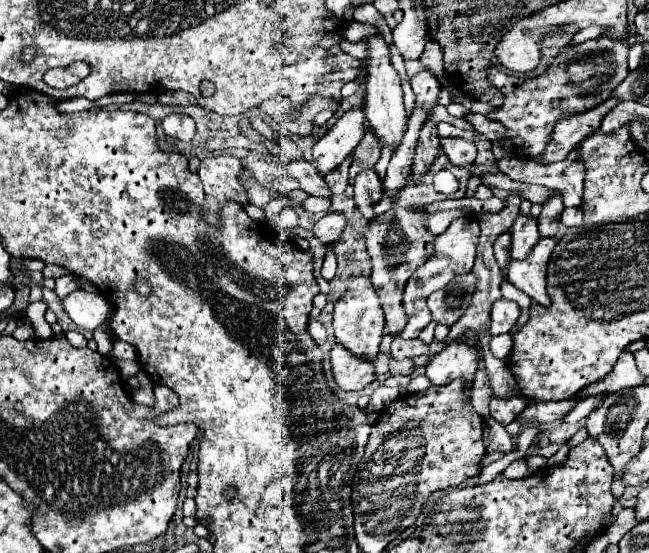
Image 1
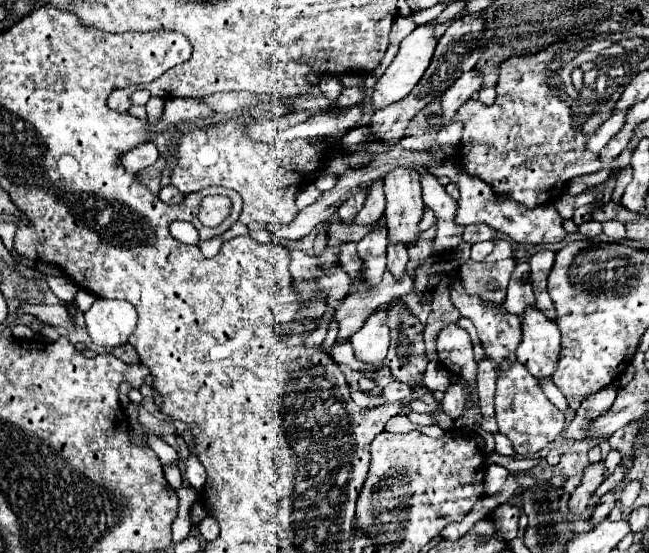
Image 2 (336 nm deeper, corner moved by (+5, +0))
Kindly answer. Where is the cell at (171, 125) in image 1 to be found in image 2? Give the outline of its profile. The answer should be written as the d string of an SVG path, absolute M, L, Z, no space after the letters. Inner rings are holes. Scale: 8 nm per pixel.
M145 142L141 146L135 146L133 150L129 150L127 154L121 156L121 166L129 172L129 174L139 174L143 168L151 166L155 160L159 158L157 146L153 142Z

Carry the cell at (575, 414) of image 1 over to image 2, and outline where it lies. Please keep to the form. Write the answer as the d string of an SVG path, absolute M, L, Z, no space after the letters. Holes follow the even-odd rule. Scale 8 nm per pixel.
M519 362L505 364L501 376L497 378L495 418L499 424L499 432L511 440L515 452L521 456L531 456L541 452L549 442L553 442L565 430L563 412L547 400L539 382L531 378L531 374L527 374L527 368L519 366Z

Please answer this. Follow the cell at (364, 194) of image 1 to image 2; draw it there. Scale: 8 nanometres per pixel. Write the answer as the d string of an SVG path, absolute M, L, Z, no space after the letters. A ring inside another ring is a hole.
M391 246L387 248L387 270L393 274L395 280L401 280L405 274L405 266L409 262L409 254L405 246Z

